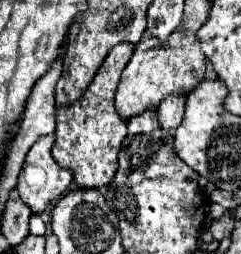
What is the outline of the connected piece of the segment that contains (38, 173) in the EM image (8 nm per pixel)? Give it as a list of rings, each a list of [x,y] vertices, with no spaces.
[[[55,136],[39,138],[27,152],[23,174],[19,174],[17,190],[33,214],[41,214],[49,202],[61,198],[69,188],[73,174],[55,164],[51,156]]]

